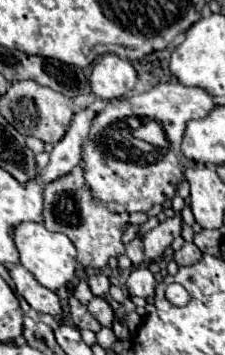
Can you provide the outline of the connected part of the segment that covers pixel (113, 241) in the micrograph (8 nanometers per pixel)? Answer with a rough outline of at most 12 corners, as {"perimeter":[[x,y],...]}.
{"perimeter":[[85,168],[43,190],[45,228],[85,268],[125,254],[127,212],[93,198]]}

